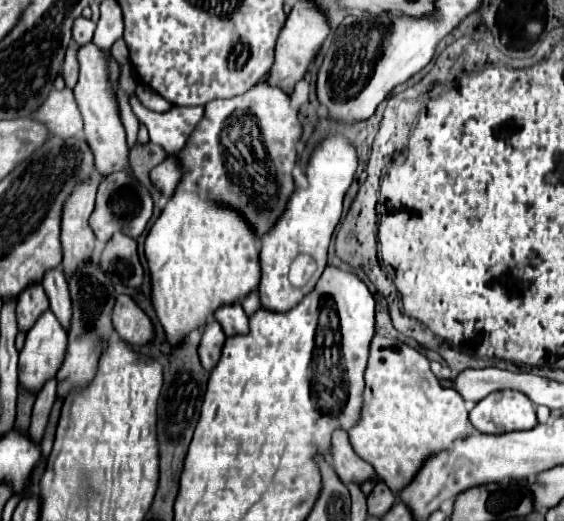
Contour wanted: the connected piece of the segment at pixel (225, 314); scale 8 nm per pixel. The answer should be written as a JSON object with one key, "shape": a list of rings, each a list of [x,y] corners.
{"shape":[[[231,304],[231,306],[221,306],[215,312],[215,320],[221,324],[223,332],[227,336],[233,334],[247,334],[249,332],[249,318],[245,316],[241,304]]]}

